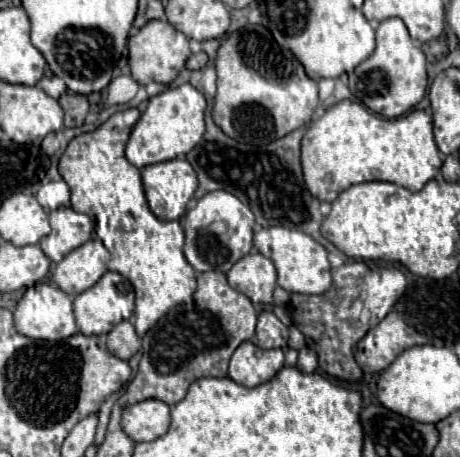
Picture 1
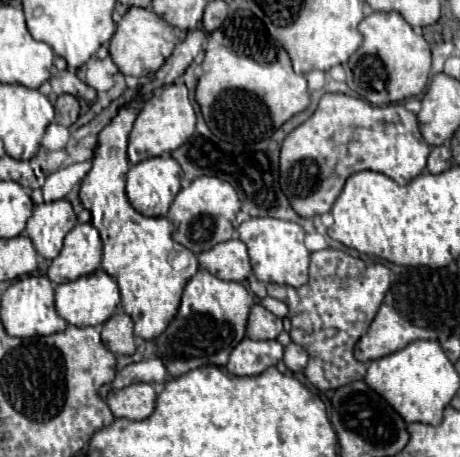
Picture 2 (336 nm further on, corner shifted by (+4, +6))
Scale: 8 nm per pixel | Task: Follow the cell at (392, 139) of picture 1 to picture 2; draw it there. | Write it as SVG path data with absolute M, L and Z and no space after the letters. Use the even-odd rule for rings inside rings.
M324 94L316 112L282 144L280 186L292 208L300 216L312 218L330 212L348 176L374 170L406 186L424 172L428 154L430 146L420 134L416 114L402 104L374 106L346 94Z

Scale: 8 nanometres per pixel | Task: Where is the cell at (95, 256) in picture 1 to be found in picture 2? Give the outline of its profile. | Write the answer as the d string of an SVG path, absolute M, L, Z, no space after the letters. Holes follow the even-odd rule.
M76 224L64 238L64 248L52 260L48 278L56 284L94 272L102 260L102 240L92 224Z

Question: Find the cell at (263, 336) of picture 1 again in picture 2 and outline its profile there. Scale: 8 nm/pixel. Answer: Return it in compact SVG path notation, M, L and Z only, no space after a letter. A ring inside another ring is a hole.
M254 304L248 318L246 336L252 340L274 340L282 332L282 318L268 312L262 304Z

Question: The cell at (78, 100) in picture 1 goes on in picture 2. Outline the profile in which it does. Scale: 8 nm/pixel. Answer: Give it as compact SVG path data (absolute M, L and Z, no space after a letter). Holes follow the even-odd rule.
M72 94L58 96L54 108L56 108L56 122L62 126L72 126L78 118L78 112L80 112L80 104Z

